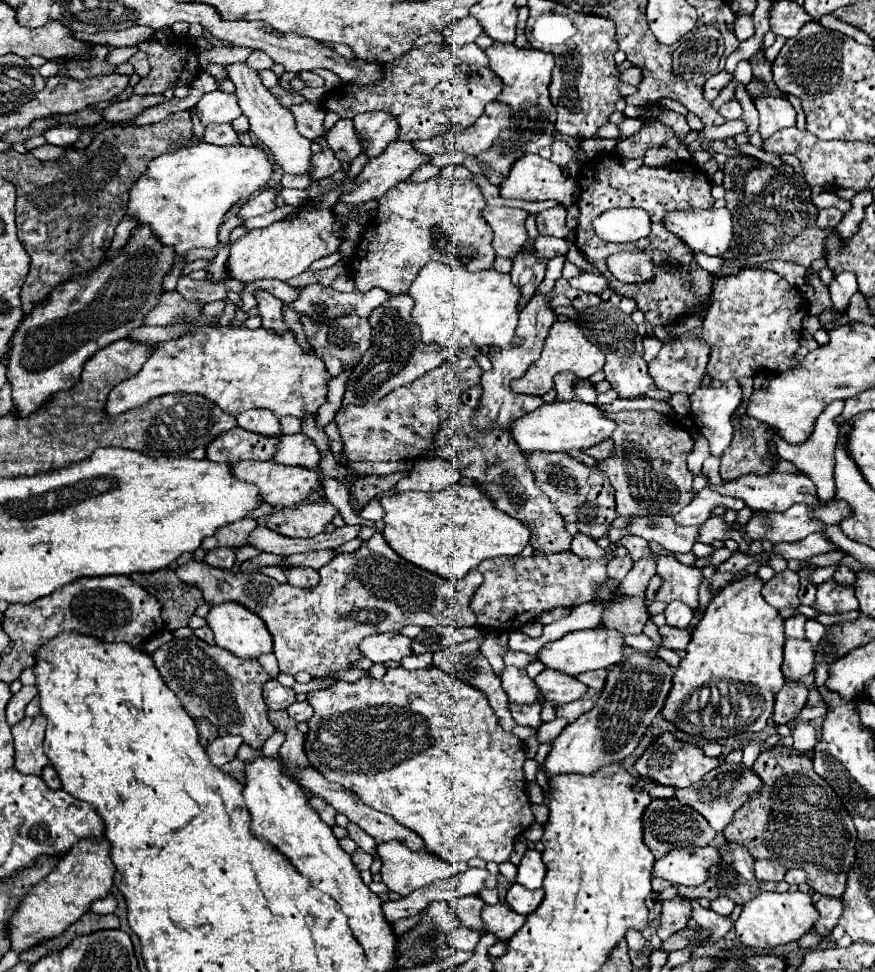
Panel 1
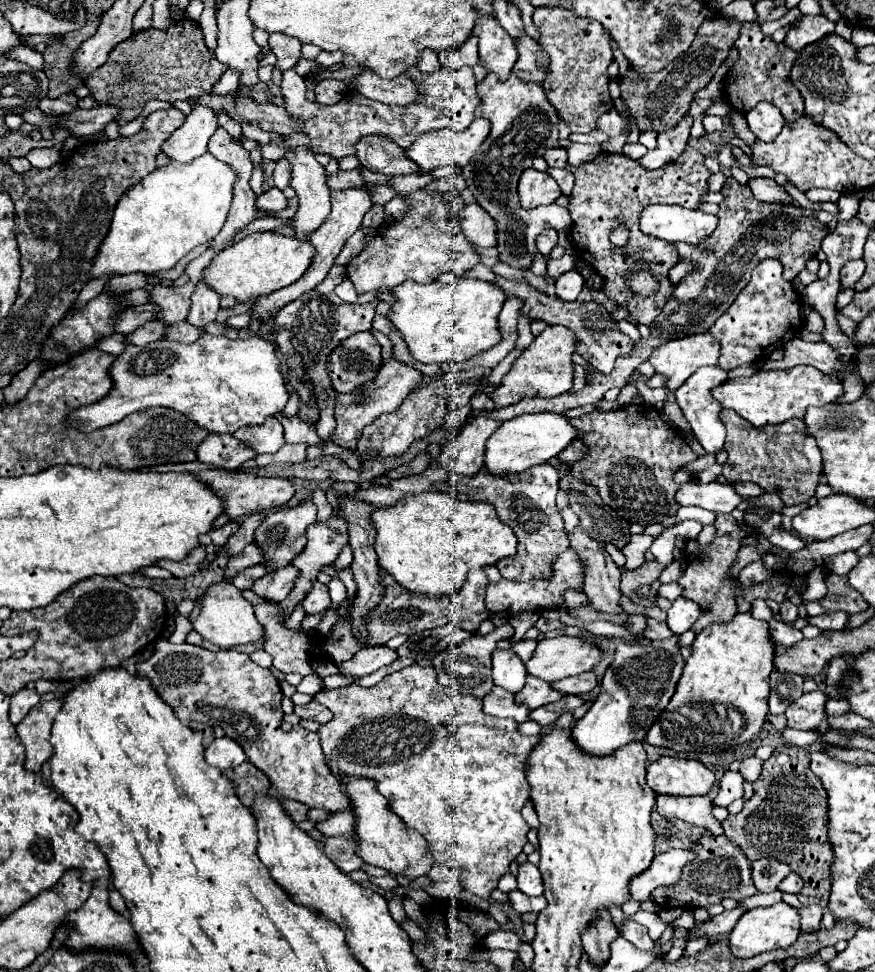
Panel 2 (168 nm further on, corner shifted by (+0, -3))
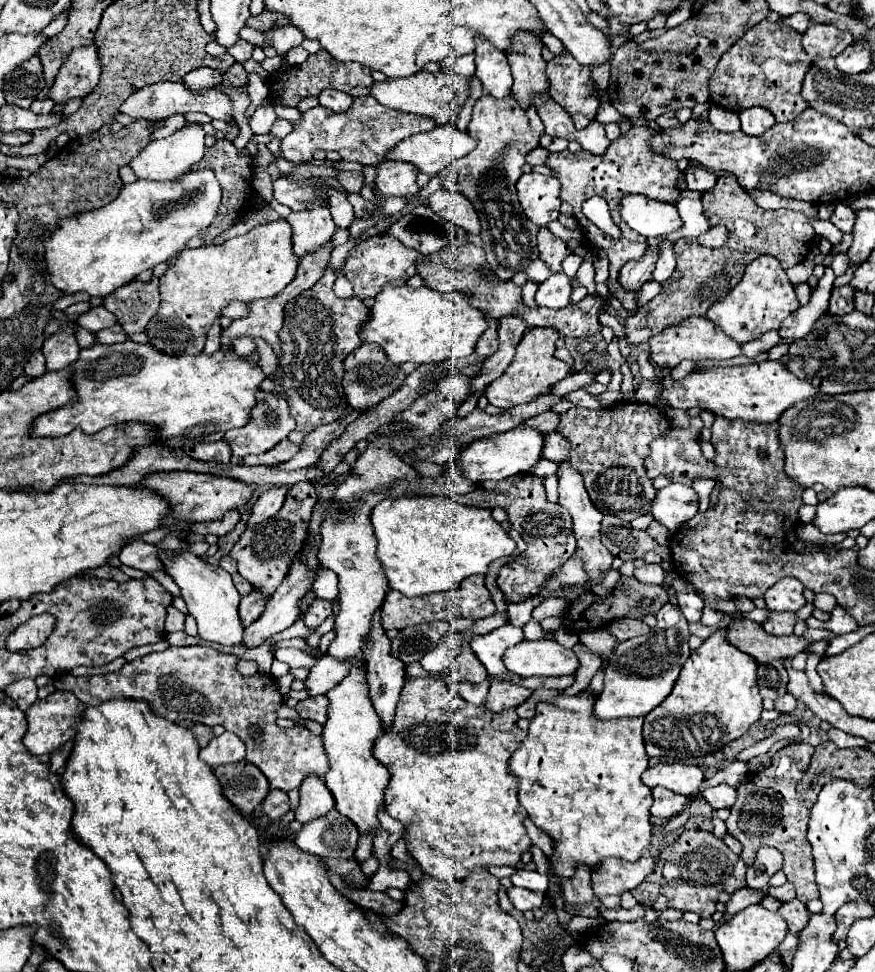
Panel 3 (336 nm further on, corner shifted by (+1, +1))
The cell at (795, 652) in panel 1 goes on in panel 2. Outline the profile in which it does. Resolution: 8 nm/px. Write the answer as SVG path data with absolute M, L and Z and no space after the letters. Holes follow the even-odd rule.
M770 620L768 624L770 624L770 636L772 636L778 644L782 644L782 646L792 646L792 644L796 644L798 640L804 638L802 632L796 630L796 628L792 628L790 624L776 622L776 620Z

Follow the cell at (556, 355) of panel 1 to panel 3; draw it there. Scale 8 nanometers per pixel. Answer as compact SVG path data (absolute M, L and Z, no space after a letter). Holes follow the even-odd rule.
M531 328L531 330L527 330L523 340L517 346L517 354L515 354L513 362L507 366L507 370L503 372L501 378L493 380L487 386L485 396L487 396L489 404L499 406L499 408L509 408L515 404L531 402L535 396L547 392L547 388L551 388L555 382L563 380L571 368L565 362L555 358L557 338L559 338L559 332L555 328Z

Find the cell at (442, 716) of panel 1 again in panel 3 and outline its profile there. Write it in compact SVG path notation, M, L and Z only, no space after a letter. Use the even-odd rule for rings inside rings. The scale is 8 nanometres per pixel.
M429 672L423 678L413 676L403 684L395 720L375 740L373 756L391 772L385 788L385 806L391 808L389 816L403 822L405 846L427 876L435 880L465 880L477 866L511 866L529 850L531 840L523 828L527 812L517 800L517 782L507 770L507 760L527 736L527 732L519 730L517 720L515 710L491 712L485 706L469 704L449 690L441 674Z

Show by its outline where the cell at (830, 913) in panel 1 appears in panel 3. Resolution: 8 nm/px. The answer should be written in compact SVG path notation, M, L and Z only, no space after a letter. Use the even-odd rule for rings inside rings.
M797 898L785 902L779 908L779 912L781 912L781 916L785 916L791 934L799 934L807 926L807 922L809 922L809 910L807 910L807 906L801 900L797 900Z

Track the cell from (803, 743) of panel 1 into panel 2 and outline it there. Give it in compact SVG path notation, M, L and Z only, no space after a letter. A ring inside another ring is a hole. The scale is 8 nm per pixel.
M820 690L802 694L784 712L786 718L788 718L788 726L798 728L798 730L816 730L816 728L820 728L822 720L826 718L824 716L826 700L828 700L828 696Z

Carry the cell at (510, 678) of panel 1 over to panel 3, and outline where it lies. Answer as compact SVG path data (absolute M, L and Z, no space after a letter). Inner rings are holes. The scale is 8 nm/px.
M505 624L489 634L475 636L471 640L471 648L479 656L479 660L483 662L483 666L487 668L491 676L505 676L509 670L503 664L503 656L507 648L513 648L521 640L523 640L523 630L517 626Z

